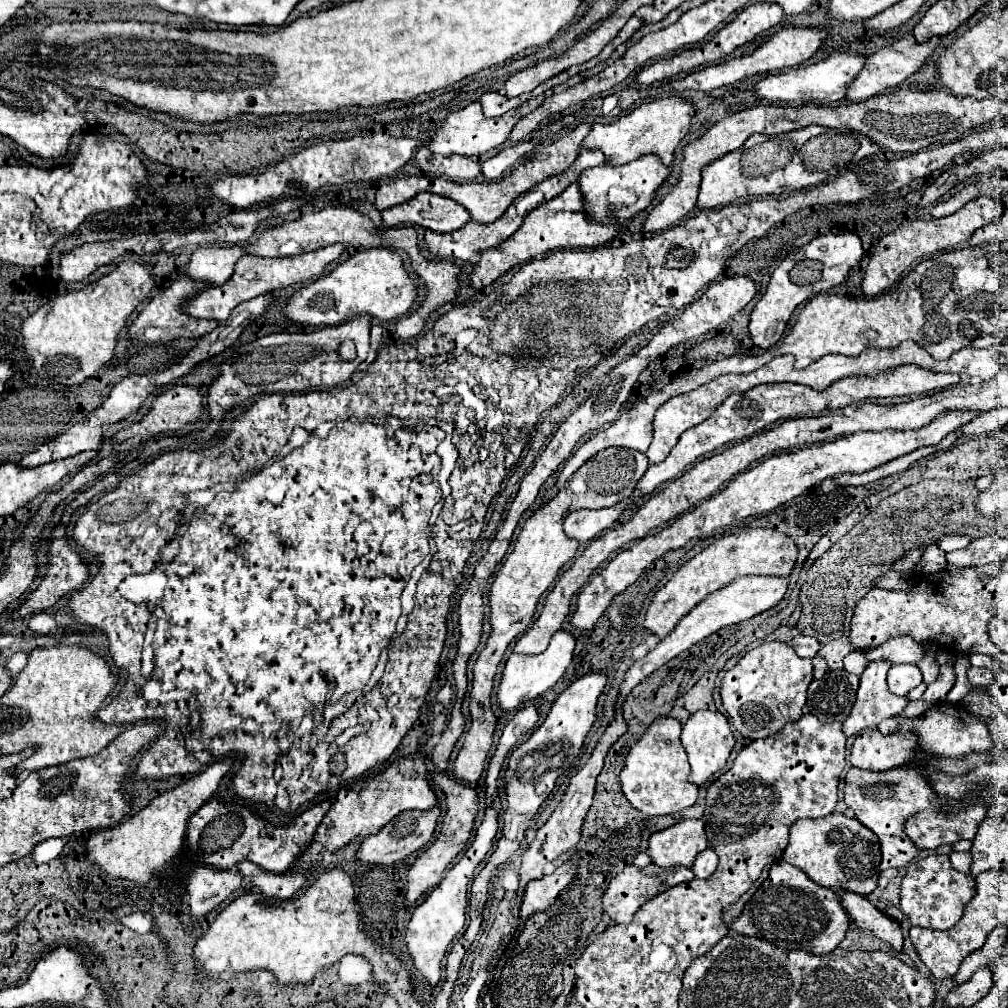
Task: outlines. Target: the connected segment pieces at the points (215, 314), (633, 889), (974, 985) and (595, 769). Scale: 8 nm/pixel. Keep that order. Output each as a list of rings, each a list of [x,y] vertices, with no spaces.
[[[334,243],[334,245],[328,245],[324,249],[316,249],[312,253],[302,253],[298,257],[284,257],[284,259],[262,259],[262,257],[254,257],[254,255],[244,255],[244,257],[238,259],[234,277],[228,283],[204,289],[202,293],[198,293],[194,299],[190,299],[184,305],[184,311],[190,313],[192,317],[216,319],[220,323],[226,323],[228,317],[230,317],[230,311],[244,301],[250,301],[258,295],[272,293],[276,289],[284,289],[284,287],[290,287],[290,285],[296,285],[296,283],[304,283],[312,277],[324,275],[324,269],[330,267],[342,255],[344,249],[346,247],[342,243],[338,243],[338,245]]]
[[[634,865],[626,867],[616,879],[612,879],[612,883],[608,885],[604,897],[602,897],[602,905],[604,905],[604,911],[616,921],[616,923],[628,923],[632,921],[632,915],[652,897],[656,897],[658,893],[678,885],[678,883],[686,883],[686,881],[692,881],[694,879],[694,873],[686,867],[658,867],[658,865],[648,865],[644,869],[638,869]]]
[[[988,963],[986,967],[980,967],[970,977],[970,981],[950,991],[950,995],[946,997],[946,1005],[948,1007],[970,1007],[978,1003],[992,989],[992,983],[994,983],[994,965]]]
[[[618,701],[618,705],[616,705],[616,719],[606,727],[606,731],[604,731],[600,743],[596,745],[592,757],[588,759],[588,763],[570,779],[570,785],[568,785],[568,789],[566,789],[566,793],[564,793],[560,805],[554,809],[554,813],[550,815],[550,819],[536,831],[534,841],[530,843],[528,851],[524,853],[522,869],[520,869],[520,885],[522,885],[522,887],[526,887],[526,883],[532,881],[532,879],[542,879],[542,877],[544,877],[544,873],[542,873],[544,865],[550,863],[550,861],[554,861],[556,857],[564,855],[566,851],[574,849],[576,843],[580,841],[580,827],[582,827],[582,823],[584,823],[584,817],[586,817],[590,805],[592,805],[592,795],[594,795],[594,787],[596,787],[596,777],[600,775],[600,771],[602,771],[602,767],[604,767],[604,757],[608,755],[608,749],[610,749],[626,731],[628,731],[628,725],[626,725],[626,721],[624,721],[624,717],[622,717],[620,701]]]

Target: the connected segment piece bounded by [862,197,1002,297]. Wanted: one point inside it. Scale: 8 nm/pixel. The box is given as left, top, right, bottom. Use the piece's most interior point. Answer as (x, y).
(896, 252)

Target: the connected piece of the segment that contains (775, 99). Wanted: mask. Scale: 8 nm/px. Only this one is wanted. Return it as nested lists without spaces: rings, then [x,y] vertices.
[[[834,53],[828,59],[818,61],[814,65],[798,67],[788,73],[770,75],[770,77],[762,79],[756,85],[756,95],[760,101],[768,101],[768,103],[804,105],[804,103],[818,101],[818,105],[832,105],[846,97],[848,85],[858,77],[858,71],[862,71],[864,63],[866,63],[866,55],[862,55],[862,53]]]

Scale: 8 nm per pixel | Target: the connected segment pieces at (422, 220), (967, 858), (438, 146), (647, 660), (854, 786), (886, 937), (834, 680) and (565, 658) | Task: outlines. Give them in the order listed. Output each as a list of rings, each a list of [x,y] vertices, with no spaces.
[[[418,193],[408,203],[384,211],[382,219],[386,227],[410,223],[422,225],[436,233],[450,233],[464,227],[470,221],[470,213],[452,199],[434,193]]]
[[[966,851],[966,853],[952,853],[952,855],[950,855],[950,861],[952,861],[952,865],[954,865],[958,871],[970,873],[970,863],[972,863],[970,851]]]
[[[538,95],[530,101],[526,101],[524,105],[520,105],[518,109],[512,109],[500,117],[494,117],[494,119],[486,119],[482,115],[482,105],[476,101],[476,103],[470,103],[468,107],[448,115],[448,119],[444,121],[444,125],[440,127],[440,131],[428,139],[428,147],[432,149],[432,153],[440,153],[440,155],[466,155],[466,157],[478,157],[494,147],[500,147],[502,143],[508,141],[510,137],[510,131],[514,127],[514,123],[518,123],[518,119],[522,119],[524,115],[528,115],[530,111],[534,111],[548,95]]]
[[[758,575],[758,577],[738,577],[738,579],[734,579],[730,585],[718,589],[714,595],[708,595],[702,603],[698,603],[698,607],[694,607],[694,611],[690,611],[690,613],[678,623],[678,627],[674,627],[674,631],[672,631],[668,637],[664,637],[664,639],[656,645],[654,651],[650,651],[644,659],[636,661],[636,663],[626,671],[620,697],[626,697],[626,695],[628,695],[640,681],[644,681],[650,673],[654,673],[658,667],[662,667],[664,663],[668,663],[670,659],[674,659],[678,653],[690,649],[694,643],[702,641],[704,637],[716,633],[716,631],[722,629],[722,627],[728,627],[728,625],[746,621],[746,619],[750,619],[750,617],[754,617],[754,615],[760,615],[762,611],[774,607],[776,603],[782,601],[786,589],[788,589],[788,579],[786,579],[786,577]]]
[[[918,761],[884,773],[850,767],[850,771],[846,773],[844,803],[848,805],[848,809],[854,811],[854,817],[860,819],[862,825],[870,827],[870,831],[874,831],[874,835],[878,837],[882,851],[880,869],[902,867],[918,857],[920,849],[906,837],[904,823],[910,815],[930,809],[934,803],[934,791],[924,777],[924,767],[918,767]]]
[[[842,893],[840,897],[842,897],[844,909],[848,911],[848,915],[852,917],[852,921],[858,927],[870,929],[884,943],[890,943],[896,951],[902,951],[902,931],[900,931],[900,925],[894,919],[890,919],[886,913],[876,909],[862,895]]]
[[[844,669],[826,671],[822,679],[814,679],[808,687],[806,709],[822,723],[844,723],[852,711],[860,679]]]
[[[560,629],[548,649],[544,653],[538,655],[522,655],[522,653],[512,653],[506,667],[504,667],[504,675],[498,687],[498,703],[504,711],[512,711],[518,705],[524,705],[526,701],[532,701],[536,697],[540,697],[544,691],[548,691],[552,685],[558,683],[558,679],[564,675],[564,671],[568,669],[568,665],[572,663],[572,653],[576,647],[576,637],[570,631]]]

